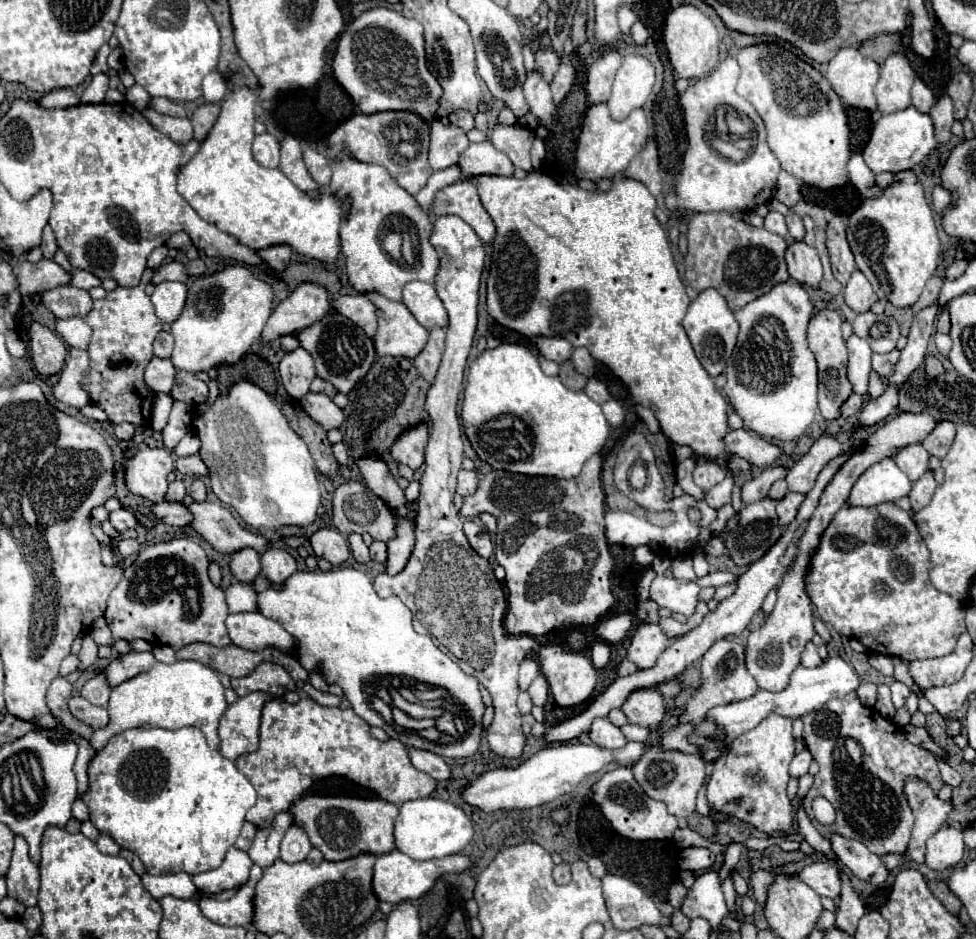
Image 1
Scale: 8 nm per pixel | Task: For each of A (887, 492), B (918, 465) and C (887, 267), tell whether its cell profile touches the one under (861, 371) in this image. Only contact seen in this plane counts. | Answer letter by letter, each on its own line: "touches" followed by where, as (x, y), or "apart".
A: apart
B: apart
C: apart

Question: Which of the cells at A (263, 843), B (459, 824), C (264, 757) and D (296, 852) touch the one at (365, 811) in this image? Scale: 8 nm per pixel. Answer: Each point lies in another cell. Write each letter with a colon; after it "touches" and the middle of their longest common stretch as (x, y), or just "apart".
A: touches (291, 816)
B: touches (394, 828)
C: touches (388, 801)
D: touches (305, 833)

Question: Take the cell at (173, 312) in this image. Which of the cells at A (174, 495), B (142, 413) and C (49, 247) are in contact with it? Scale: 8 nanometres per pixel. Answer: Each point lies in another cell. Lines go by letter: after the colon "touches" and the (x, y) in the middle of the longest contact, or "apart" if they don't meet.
A: apart
B: touches (154, 310)
C: apart

